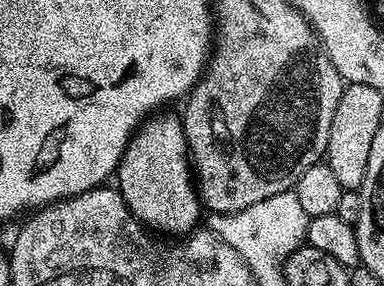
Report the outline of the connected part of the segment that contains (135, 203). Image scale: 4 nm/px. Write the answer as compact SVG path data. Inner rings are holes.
M170 112L147 118L130 137L116 171L116 189L143 227L166 236L186 236L199 225L198 217L204 214L204 207L196 189L182 119L177 113L166 113Z

